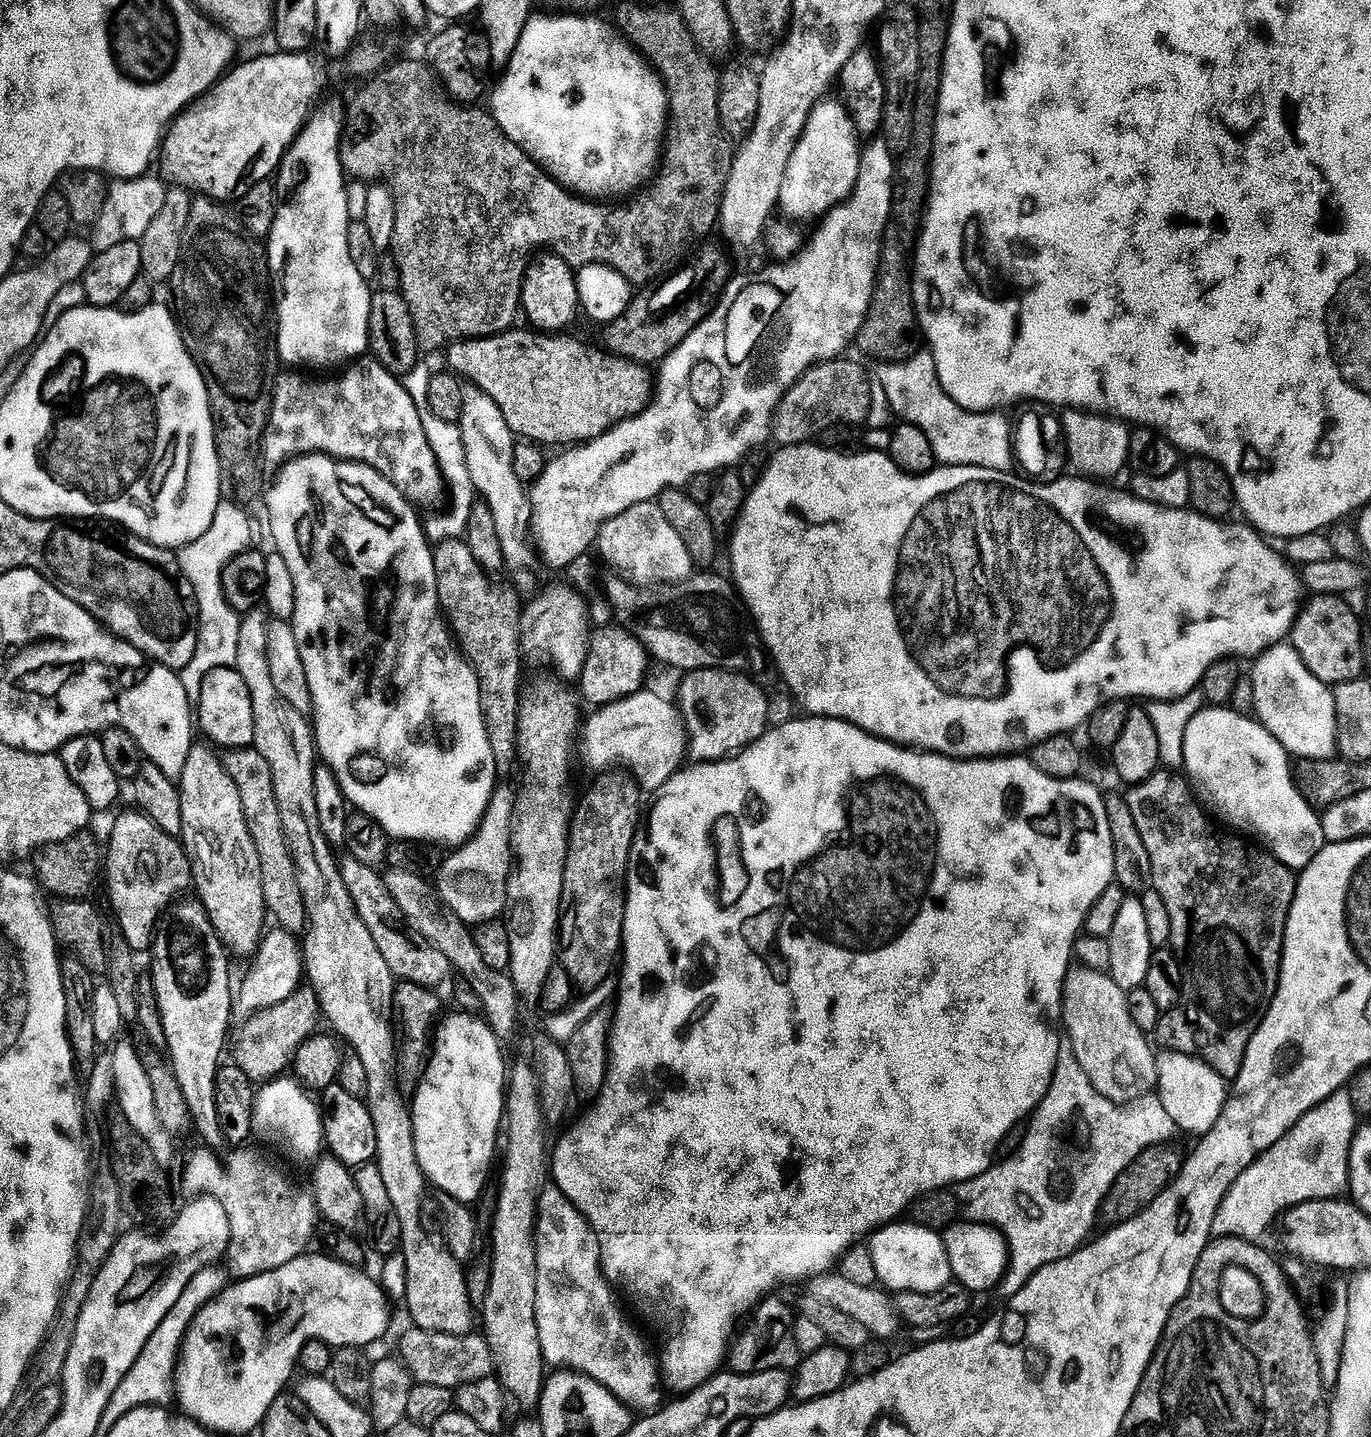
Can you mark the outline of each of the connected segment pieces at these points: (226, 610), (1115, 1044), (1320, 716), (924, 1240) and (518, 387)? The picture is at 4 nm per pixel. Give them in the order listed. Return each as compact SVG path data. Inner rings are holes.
M221 502L216 507L214 522L202 538L179 549L180 568L186 574L190 586L194 586L196 604L200 607L200 640L196 653L182 679L189 689L199 689L200 683L215 668L227 668L238 650L241 613L229 604L224 596L224 567L238 554L249 551L252 544L252 524L243 507L231 502Z
M1073 967L1064 980L1062 1024L1086 1078L1107 1099L1124 1106L1157 1087L1157 1053L1149 1037L1130 1018L1128 993L1112 981L1111 975Z
M1288 642L1275 644L1268 651L1261 652L1253 664L1256 665L1250 669L1250 675L1254 684L1255 719L1293 757L1301 756L1315 762L1331 761L1338 752L1332 688L1310 674L1296 649Z
M893 1222L873 1233L867 1241L872 1255L872 1268L879 1283L893 1293L917 1292L930 1294L953 1283L950 1258L946 1254L943 1235L913 1222Z
M509 330L498 336L479 340L462 340L447 349L448 364L455 375L469 385L477 384L500 411L499 419L517 437L537 446L544 444L576 444L594 442L612 428L634 418L654 399L654 376L647 367L621 359L607 351L587 348L580 340L570 340L566 334L541 334L536 330Z

